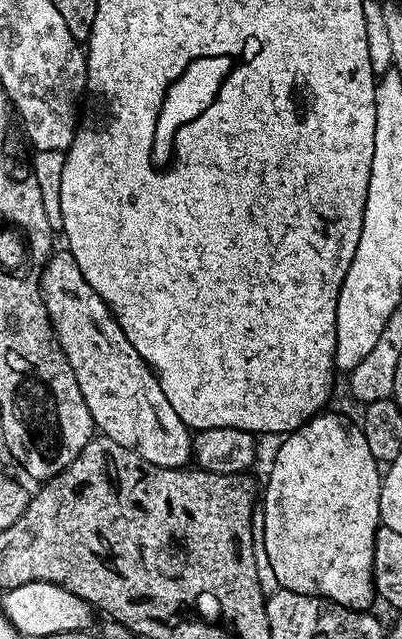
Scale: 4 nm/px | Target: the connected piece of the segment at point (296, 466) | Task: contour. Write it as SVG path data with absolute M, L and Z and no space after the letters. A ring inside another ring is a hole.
M323 412L305 422L299 430L293 430L285 435L274 454L274 463L270 466L270 479L264 482L264 493L260 498L260 550L264 555L264 562L270 565L277 585L284 590L291 590L297 594L313 594L325 598L328 602L335 602L338 606L347 606L349 610L363 612L371 609L370 605L376 602L374 589L374 537L378 531L382 517L380 516L380 488L382 487L383 471L380 463L368 452L368 440L364 440L364 432L357 421L349 422L342 414Z

